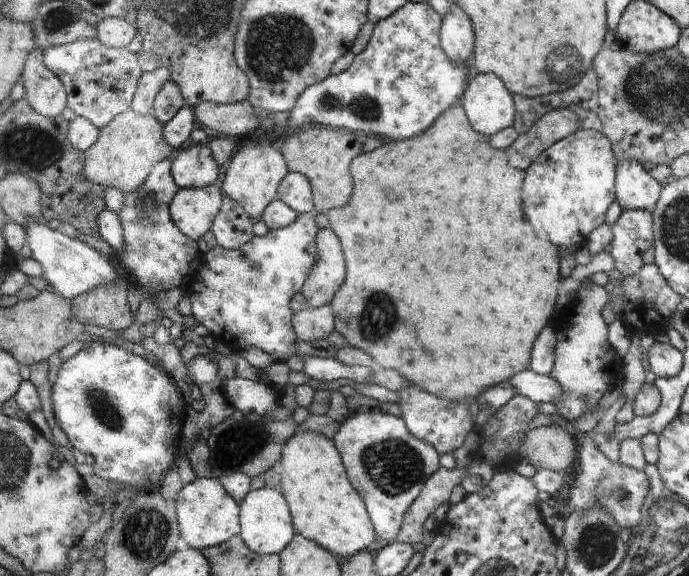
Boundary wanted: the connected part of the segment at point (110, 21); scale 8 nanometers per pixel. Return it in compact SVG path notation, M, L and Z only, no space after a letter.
M109 17L102 19L97 30L101 42L117 48L129 48L140 38L136 25L130 23L126 18Z

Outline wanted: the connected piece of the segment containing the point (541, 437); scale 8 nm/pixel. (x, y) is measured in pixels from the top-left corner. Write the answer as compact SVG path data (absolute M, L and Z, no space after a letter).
M547 426L526 432L519 453L536 470L570 471L578 459L578 446L574 435Z

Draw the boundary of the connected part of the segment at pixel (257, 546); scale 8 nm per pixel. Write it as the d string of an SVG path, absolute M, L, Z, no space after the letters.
M270 487L252 490L240 504L240 536L247 546L259 555L280 554L294 538L292 520L288 512L287 499L281 491Z

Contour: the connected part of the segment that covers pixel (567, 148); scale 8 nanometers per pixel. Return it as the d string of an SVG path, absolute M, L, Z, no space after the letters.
M580 129L562 141L555 142L546 152L536 157L534 164L525 171L524 210L528 210L528 218L532 218L532 226L536 226L536 234L540 238L548 238L548 242L556 246L572 248L588 240L588 234L604 222L604 212L614 202L614 168L616 156L612 154L611 139L601 131Z

